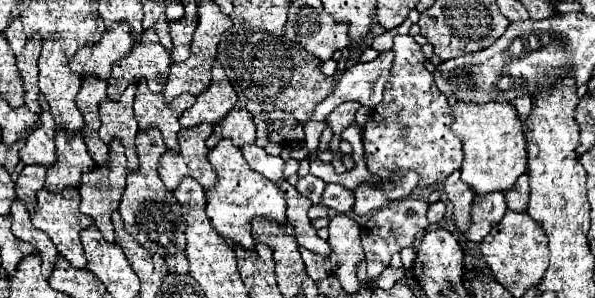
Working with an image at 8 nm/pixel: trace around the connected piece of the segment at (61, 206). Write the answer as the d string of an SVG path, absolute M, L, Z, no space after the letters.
M67 188L59 194L41 190L37 194L37 206L31 212L31 220L33 220L35 228L43 230L51 238L51 242L57 246L59 254L67 262L71 262L75 268L85 268L87 260L85 260L85 254L83 254L83 246L81 246L81 232L85 228L93 226L95 222L91 220L91 216L85 216L85 214L79 212L79 192L77 192L77 188Z

